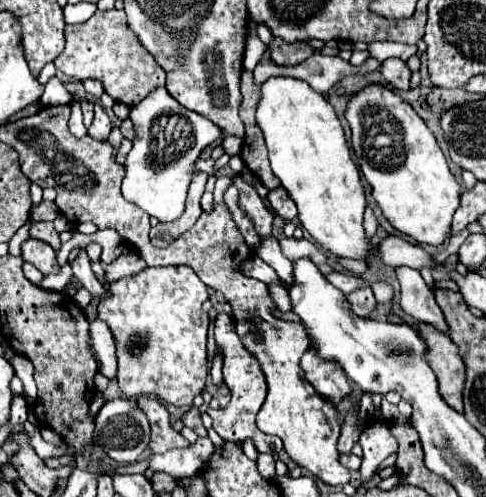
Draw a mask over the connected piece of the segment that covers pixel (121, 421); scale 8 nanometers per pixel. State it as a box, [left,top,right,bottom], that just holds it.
[93,397,149,465]

